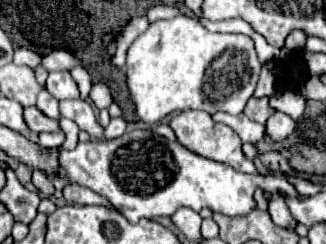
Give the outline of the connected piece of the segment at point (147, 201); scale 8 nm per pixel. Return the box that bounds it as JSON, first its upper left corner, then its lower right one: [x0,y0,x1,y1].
[48,129,298,223]

